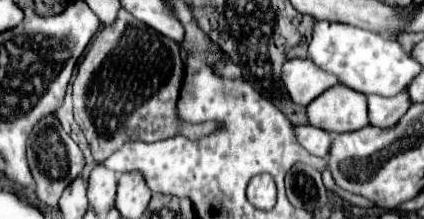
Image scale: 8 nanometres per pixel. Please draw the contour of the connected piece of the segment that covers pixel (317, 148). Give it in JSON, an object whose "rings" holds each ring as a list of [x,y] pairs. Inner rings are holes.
{"rings":[[[296,126],[296,132],[298,132],[298,140],[300,144],[314,156],[320,156],[320,158],[328,158],[330,154],[330,146],[332,146],[332,134],[322,130],[322,128],[316,128],[316,126]]]}

